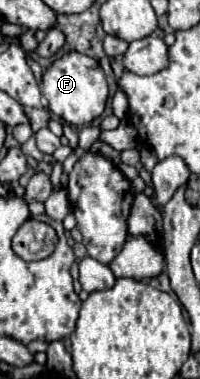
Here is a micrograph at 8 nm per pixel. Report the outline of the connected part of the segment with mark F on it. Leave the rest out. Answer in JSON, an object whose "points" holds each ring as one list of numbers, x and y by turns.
{"points":[[77,51,65,53,63,57,55,59,43,75,41,93,49,101,49,111,67,121,69,125,89,125,95,117,99,117,105,109,105,101,109,95,107,79,101,69,101,65,95,59,89,59,89,55,81,55]]}

